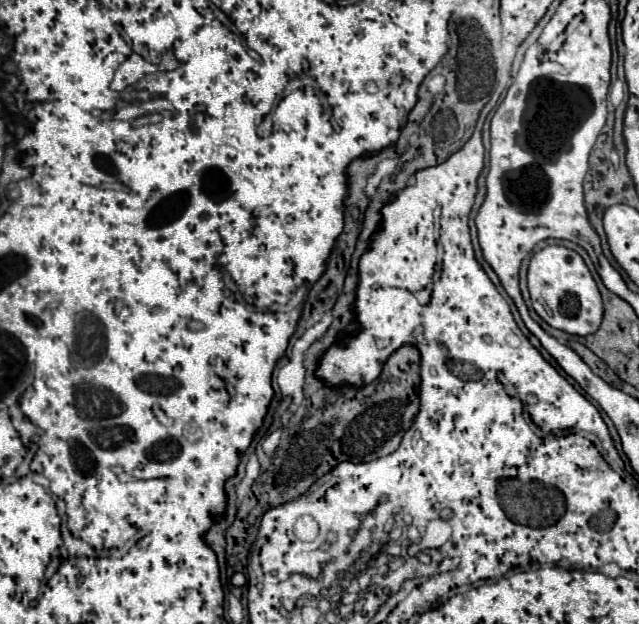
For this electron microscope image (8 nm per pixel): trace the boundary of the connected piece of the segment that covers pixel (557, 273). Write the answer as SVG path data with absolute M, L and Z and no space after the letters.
M546 245L532 255L528 267L528 289L534 311L552 327L572 335L592 335L602 323L602 297L584 259L562 245Z

